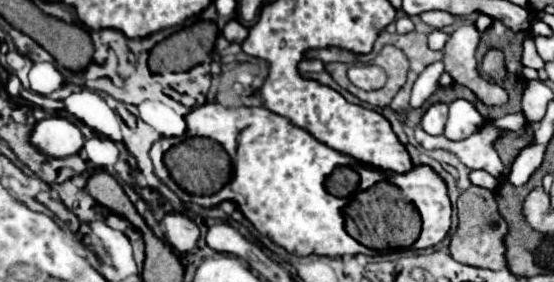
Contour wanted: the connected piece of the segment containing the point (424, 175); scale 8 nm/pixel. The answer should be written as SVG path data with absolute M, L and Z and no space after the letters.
M425 165L413 167L405 173L405 195L423 215L423 231L415 247L427 249L437 245L451 227L451 201L443 179Z

